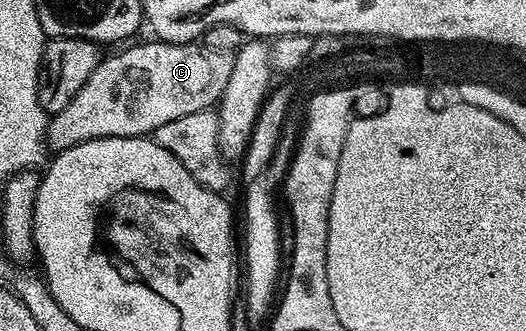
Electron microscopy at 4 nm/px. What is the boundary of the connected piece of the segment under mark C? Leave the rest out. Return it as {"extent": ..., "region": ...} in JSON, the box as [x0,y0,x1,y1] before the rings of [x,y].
{"extent":[46,41,233,152],"region":[[[137,41],[132,44],[137,46],[129,45],[127,48],[117,49],[120,51],[109,58],[108,55],[101,57],[98,68],[90,72],[90,80],[86,80],[78,96],[74,96],[74,100],[70,100],[70,104],[62,108],[62,112],[51,115],[46,139],[49,151],[59,152],[66,148],[74,148],[86,140],[99,138],[148,136],[162,128],[162,124],[170,124],[170,120],[182,120],[182,116],[212,110],[219,103],[222,92],[226,92],[226,84],[230,81],[233,60],[231,53],[215,51],[196,42],[151,41]]]}

